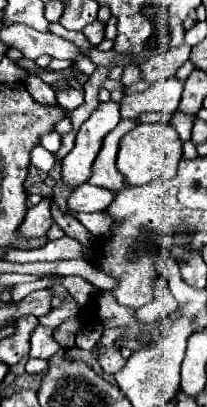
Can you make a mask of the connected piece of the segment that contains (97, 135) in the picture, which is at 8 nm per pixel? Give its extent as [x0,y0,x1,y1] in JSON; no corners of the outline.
[62,100,120,186]

